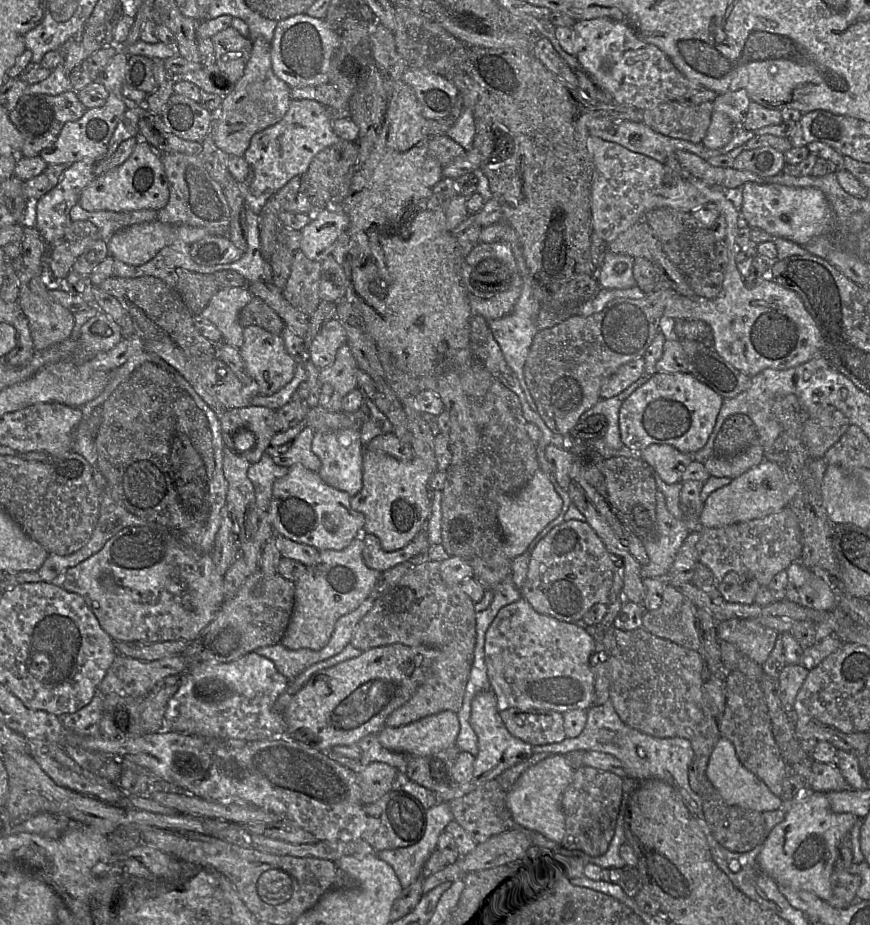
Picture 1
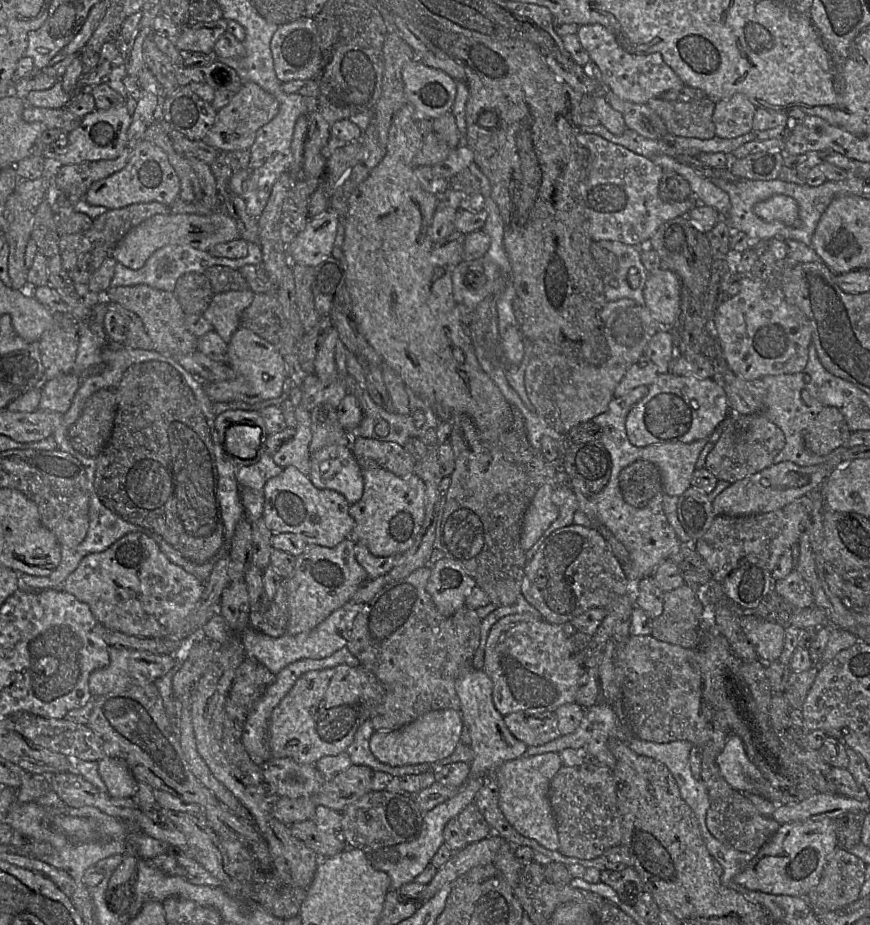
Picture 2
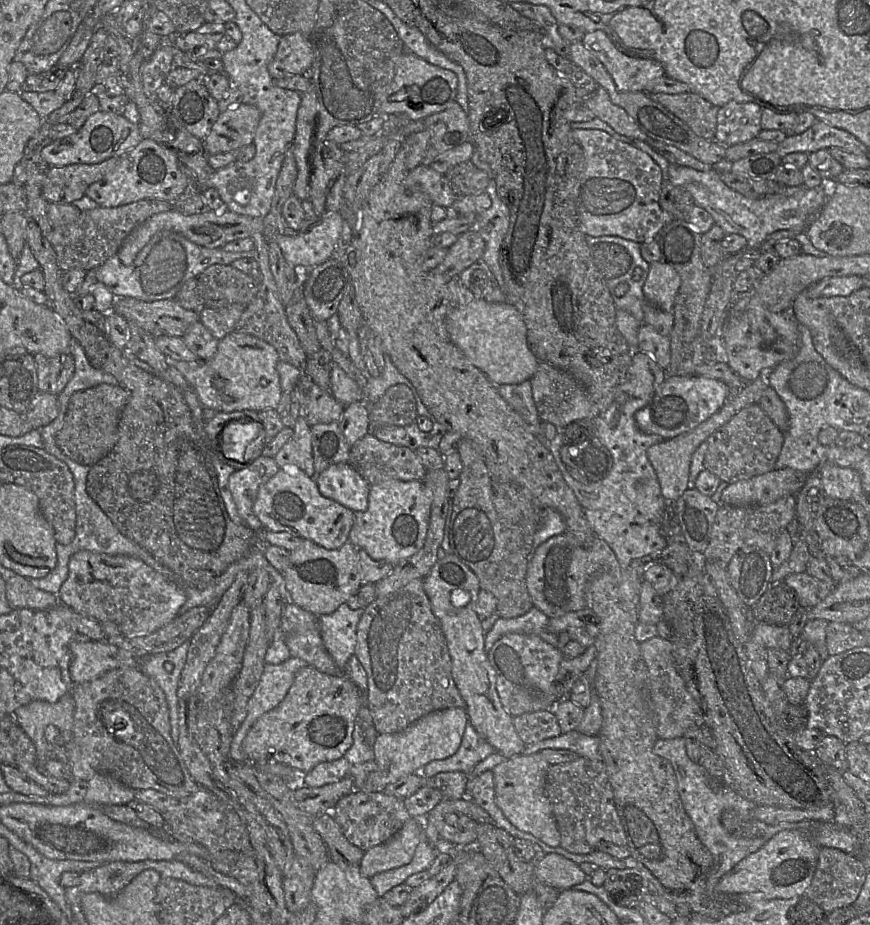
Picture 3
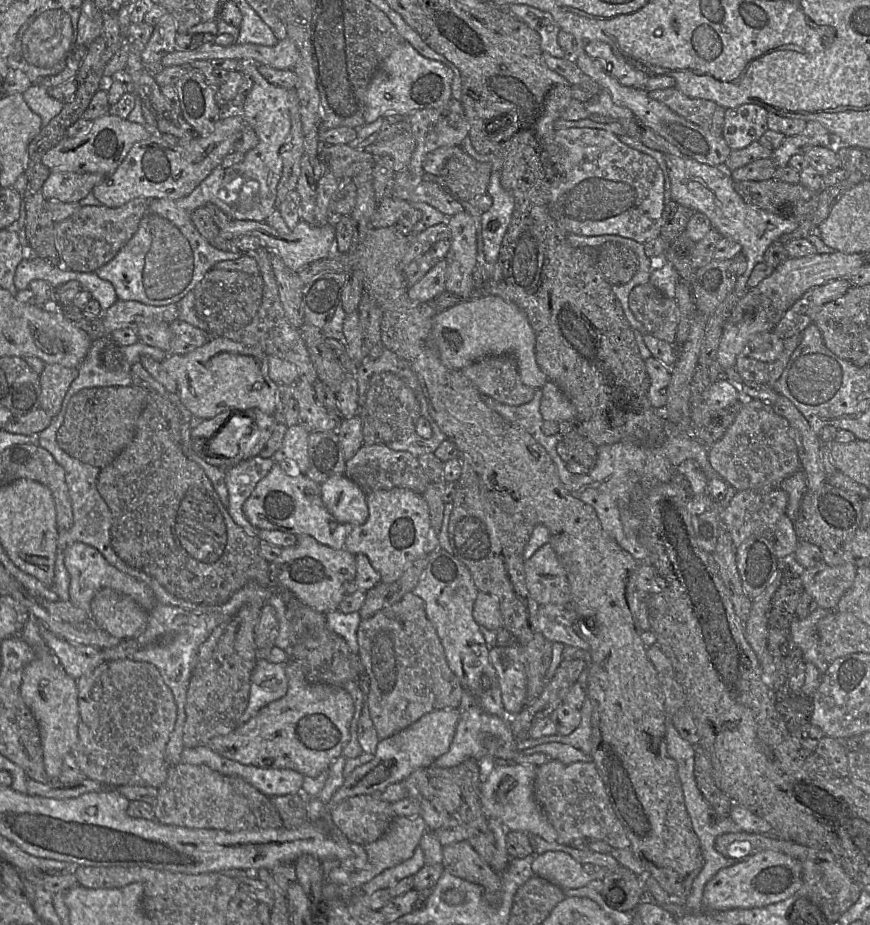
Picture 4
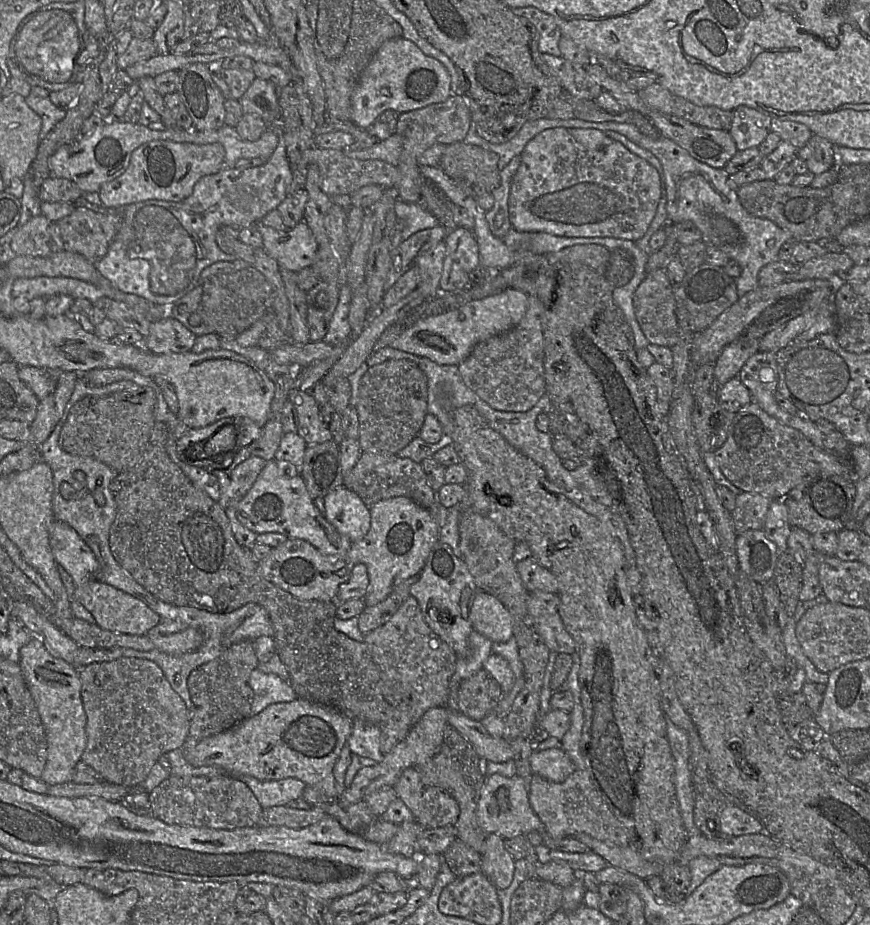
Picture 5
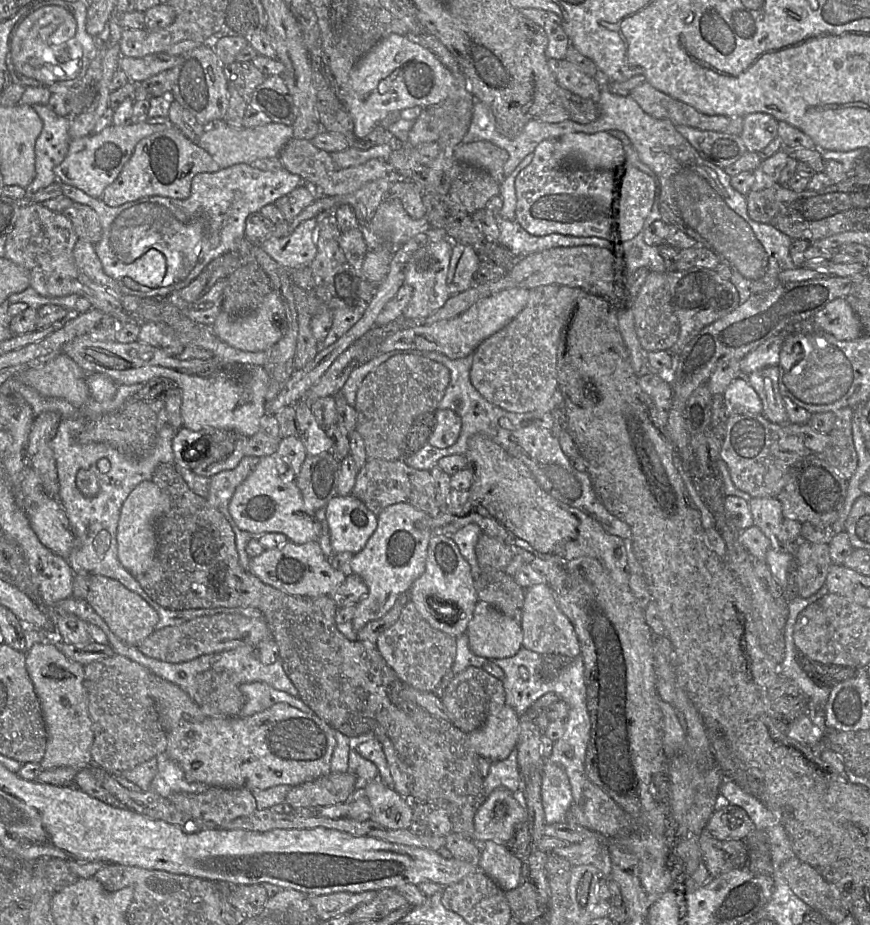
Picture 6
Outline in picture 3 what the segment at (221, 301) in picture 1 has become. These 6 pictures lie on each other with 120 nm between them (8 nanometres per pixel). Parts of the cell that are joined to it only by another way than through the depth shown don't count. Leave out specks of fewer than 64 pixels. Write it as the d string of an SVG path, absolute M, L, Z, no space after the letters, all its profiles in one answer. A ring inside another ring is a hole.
M238 303L221 308L202 308L199 311L199 319L212 336L219 341L233 332L245 308L246 306Z

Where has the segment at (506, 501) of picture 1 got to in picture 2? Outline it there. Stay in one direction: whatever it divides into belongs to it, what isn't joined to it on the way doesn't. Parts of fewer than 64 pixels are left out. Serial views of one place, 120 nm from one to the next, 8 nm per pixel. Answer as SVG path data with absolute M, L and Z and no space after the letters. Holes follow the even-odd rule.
M551 484L539 486L524 515L520 544L525 552L558 517L559 510L552 501L554 487Z

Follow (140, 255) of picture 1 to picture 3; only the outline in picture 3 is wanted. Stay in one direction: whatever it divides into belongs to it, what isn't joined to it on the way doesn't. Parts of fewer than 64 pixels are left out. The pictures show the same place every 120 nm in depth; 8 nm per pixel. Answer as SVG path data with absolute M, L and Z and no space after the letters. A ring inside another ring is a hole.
M174 209L155 214L136 227L124 240L117 257L125 266L133 263L138 252L150 239L162 230L169 230L184 236L192 243L205 248L222 248L226 243L243 238L249 238L255 233L263 233L262 218L254 218L228 211L208 211L195 215L184 215Z

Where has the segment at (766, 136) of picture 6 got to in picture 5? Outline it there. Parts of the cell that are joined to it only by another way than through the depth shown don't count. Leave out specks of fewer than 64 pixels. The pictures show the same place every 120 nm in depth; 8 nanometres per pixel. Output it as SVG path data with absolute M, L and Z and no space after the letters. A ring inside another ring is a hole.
M738 106L733 110L729 133L737 150L758 147L771 131L772 118L754 108Z

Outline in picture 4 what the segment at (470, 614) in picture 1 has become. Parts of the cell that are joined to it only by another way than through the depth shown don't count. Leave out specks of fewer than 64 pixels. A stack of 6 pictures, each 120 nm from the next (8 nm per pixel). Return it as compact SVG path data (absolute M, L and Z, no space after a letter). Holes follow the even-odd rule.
M412 591L400 601L362 620L357 636L358 656L369 677L369 713L379 740L404 730L432 711L459 707L464 689L448 665L437 632L426 615L424 601Z

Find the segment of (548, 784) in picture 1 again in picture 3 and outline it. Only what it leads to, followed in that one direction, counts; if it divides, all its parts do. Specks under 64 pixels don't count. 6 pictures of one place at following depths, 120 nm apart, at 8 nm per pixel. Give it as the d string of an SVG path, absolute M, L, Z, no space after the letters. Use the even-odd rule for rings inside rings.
M539 752L505 759L491 769L495 783L495 803L518 830L529 833L550 847L557 847L560 836L551 803L545 794L549 763Z

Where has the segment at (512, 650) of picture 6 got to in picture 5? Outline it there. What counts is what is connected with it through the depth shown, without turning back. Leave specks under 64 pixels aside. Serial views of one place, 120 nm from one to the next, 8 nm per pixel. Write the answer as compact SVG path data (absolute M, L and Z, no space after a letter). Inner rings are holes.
M477 592L470 613L470 621L475 631L493 643L503 643L514 638L512 615L492 594Z

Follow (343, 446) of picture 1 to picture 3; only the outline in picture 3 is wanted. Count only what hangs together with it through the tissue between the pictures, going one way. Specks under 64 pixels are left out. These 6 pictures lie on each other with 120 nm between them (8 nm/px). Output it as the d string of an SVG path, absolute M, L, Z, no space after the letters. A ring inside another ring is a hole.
M333 464L315 477L322 496L332 499L353 512L368 508L370 485L349 464Z

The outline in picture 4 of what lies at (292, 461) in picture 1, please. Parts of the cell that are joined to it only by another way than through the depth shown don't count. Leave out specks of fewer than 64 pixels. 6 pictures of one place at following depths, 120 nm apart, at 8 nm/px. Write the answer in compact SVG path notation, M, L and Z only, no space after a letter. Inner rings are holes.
M300 424L288 428L282 446L273 456L275 463L294 461L297 472L305 474L309 467L309 433Z

